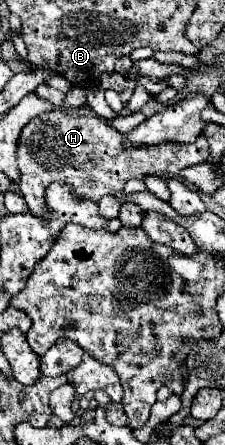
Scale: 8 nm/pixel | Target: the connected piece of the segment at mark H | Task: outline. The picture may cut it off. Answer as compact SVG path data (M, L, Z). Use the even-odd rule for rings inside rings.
M59 109L41 113L33 121L29 121L19 135L17 163L21 171L19 189L29 211L37 217L49 215L49 207L45 203L49 183L59 181L71 185L79 199L85 197L97 203L101 197L121 191L129 179L141 179L145 175L179 175L181 169L209 159L209 143L205 135L197 137L195 143L185 145L159 143L157 147L123 147L123 133L97 115L73 115ZM87 177L93 179L93 185L89 185Z

